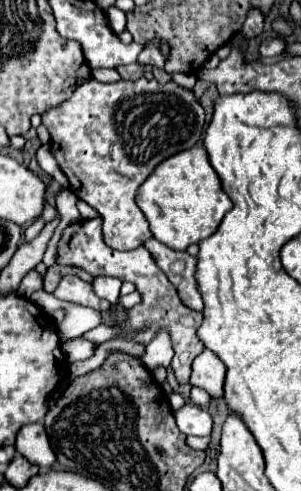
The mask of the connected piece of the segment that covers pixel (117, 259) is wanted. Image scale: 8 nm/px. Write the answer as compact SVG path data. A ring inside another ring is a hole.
M98 216L98 218L92 218L92 220L80 220L76 224L70 224L62 232L62 238L58 242L56 262L64 264L64 266L82 268L92 276L102 274L102 276L120 278L122 282L132 282L136 286L136 292L142 296L142 302L126 312L126 320L114 320L110 310L100 312L104 324L112 326L112 328L120 328L122 338L134 340L142 346L150 344L150 338L154 338L154 334L158 334L158 330L168 330L172 346L174 346L174 358L172 358L170 366L174 370L174 376L176 376L178 384L188 384L190 370L192 370L192 360L204 350L204 342L196 334L204 316L202 316L202 312L190 310L180 302L180 298L176 294L176 288L164 276L164 272L156 266L152 254L144 246L138 246L136 250L130 250L130 252L120 252L120 250L108 248L102 240L102 218Z

